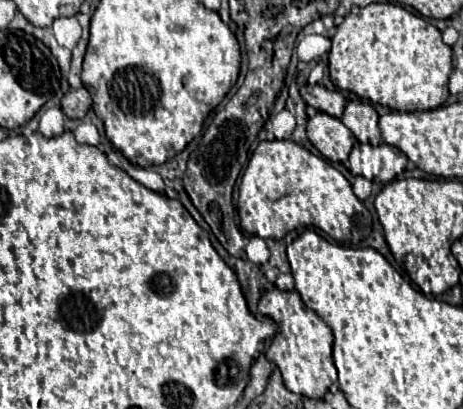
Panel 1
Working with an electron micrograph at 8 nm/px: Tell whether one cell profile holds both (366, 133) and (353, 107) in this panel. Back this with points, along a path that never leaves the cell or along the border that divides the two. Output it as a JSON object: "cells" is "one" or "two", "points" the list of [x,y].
{"cells":"one","points":[[363,122]]}

